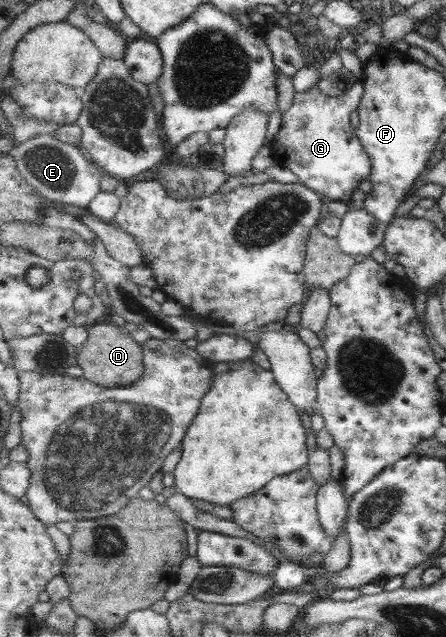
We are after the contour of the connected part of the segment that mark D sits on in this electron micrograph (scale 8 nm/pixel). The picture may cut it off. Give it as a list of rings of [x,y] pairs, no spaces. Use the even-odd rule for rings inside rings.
[[[106,321],[88,326],[90,337],[84,346],[77,352],[77,365],[83,370],[83,377],[114,389],[116,387],[128,387],[140,381],[144,375],[143,349],[140,343],[136,343],[122,326],[109,325]]]

